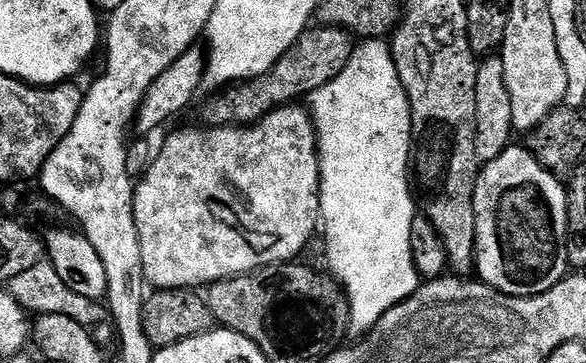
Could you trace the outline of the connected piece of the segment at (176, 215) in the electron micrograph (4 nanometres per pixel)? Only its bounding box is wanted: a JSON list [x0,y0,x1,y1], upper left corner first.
[132,105,321,289]

